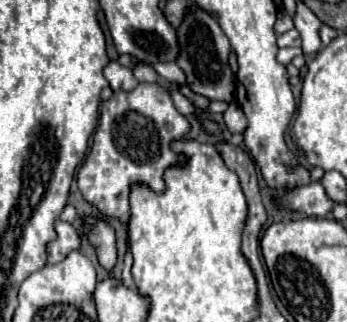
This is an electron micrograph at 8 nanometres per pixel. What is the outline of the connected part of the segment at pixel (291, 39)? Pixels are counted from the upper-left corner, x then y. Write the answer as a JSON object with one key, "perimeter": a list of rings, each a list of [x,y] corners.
{"perimeter":[[[290,30],[282,36],[278,36],[278,46],[286,48],[286,46],[300,46],[300,34],[296,30]]]}

